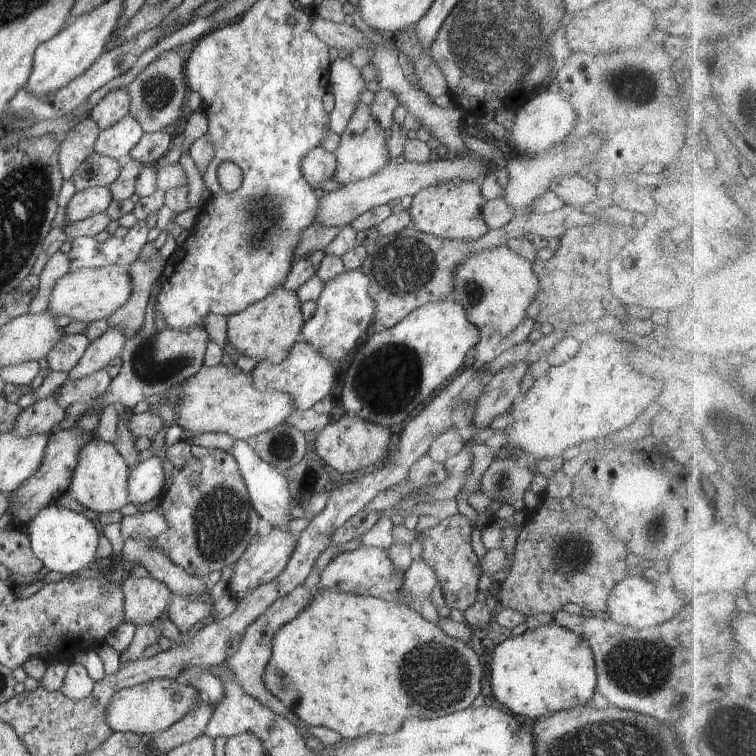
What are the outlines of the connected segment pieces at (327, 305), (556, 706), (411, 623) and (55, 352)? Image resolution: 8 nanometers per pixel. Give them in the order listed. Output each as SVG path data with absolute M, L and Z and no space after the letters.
M359 268L343 271L322 286L317 298L317 308L312 317L302 325L301 340L313 346L324 358L336 364L350 356L358 346L364 332L367 332L374 318L376 303L370 298L370 278Z
M556 623L508 637L491 652L488 692L513 714L543 718L590 703L597 688L595 660L589 644Z
M320 585L314 590L315 595L310 604L296 618L281 626L274 635L271 657L263 674L266 688L308 726L324 727L336 731L344 739L357 739L370 733L382 734L384 732L385 735L391 735L403 725L406 719L433 719L464 710L470 707L474 698L482 693L482 686L486 686L486 680L482 682L484 666L482 666L478 654L472 650L469 644L446 635L438 624L428 622L408 605L399 605L394 601L385 601L378 597L340 593L320 588Z
M85 333L62 337L45 356L48 368L68 373L78 364L78 360L86 352L90 341Z

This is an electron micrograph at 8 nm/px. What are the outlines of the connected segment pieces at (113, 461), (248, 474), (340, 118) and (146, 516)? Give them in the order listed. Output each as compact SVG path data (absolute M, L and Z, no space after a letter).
M93 437L81 446L78 456L78 464L73 470L69 491L83 507L105 513L120 511L122 506L129 503L127 482L130 467L113 444Z
M244 439L235 440L235 446L230 453L237 460L240 474L247 488L248 498L259 518L270 522L277 529L290 531L287 526L288 522L292 520L290 510L293 508L293 500L289 491L289 480L277 468L264 462L249 445L249 442Z
M338 58L329 66L329 79L335 98L334 109L329 112L329 128L341 136L360 101L360 93L366 90L367 82L359 68L350 64L349 58Z
M158 508L141 512L134 516L125 516L120 522L121 534L125 538L153 539L165 530L168 523Z

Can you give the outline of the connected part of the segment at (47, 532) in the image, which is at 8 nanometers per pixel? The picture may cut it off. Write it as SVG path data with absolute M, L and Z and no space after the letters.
M52 503L39 510L39 513L26 524L26 532L34 556L50 571L56 570L68 577L80 569L88 568L87 564L96 560L94 555L100 538L98 530L88 517L62 505Z

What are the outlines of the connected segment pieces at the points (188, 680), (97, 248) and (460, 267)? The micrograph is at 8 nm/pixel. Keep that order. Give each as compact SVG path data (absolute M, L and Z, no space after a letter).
M188 665L181 670L178 679L182 683L192 685L195 689L201 691L202 696L210 702L214 710L222 700L223 686L216 676L208 670L208 667Z
M146 220L137 221L122 237L106 235L104 237L76 237L72 240L71 250L67 253L69 258L69 271L82 267L107 267L108 265L124 265L127 267L139 257L140 251L148 240L149 226Z
M507 243L470 255L456 265L450 298L467 311L469 321L478 328L489 326L506 336L526 318L526 309L539 289L533 263L516 254Z

